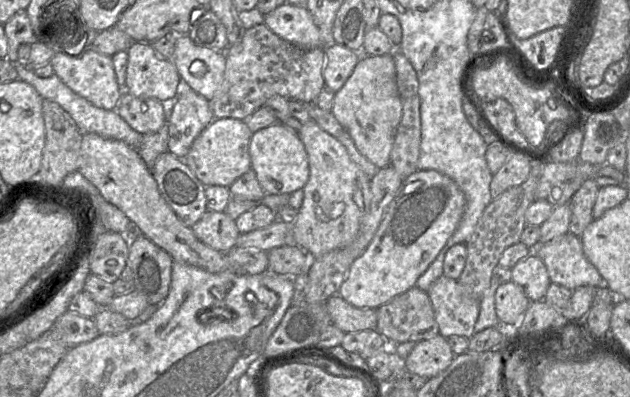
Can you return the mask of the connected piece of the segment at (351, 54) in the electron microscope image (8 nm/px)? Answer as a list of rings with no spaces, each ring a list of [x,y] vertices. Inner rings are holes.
[[[333,43],[325,48],[326,62],[323,68],[325,86],[338,92],[352,74],[361,53]]]

